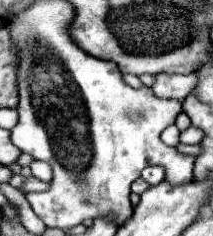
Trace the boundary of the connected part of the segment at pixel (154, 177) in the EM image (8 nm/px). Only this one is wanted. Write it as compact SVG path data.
M154 165L154 167L146 167L146 169L142 171L142 179L148 181L150 185L158 185L158 183L164 179L164 169L158 167L158 165Z

